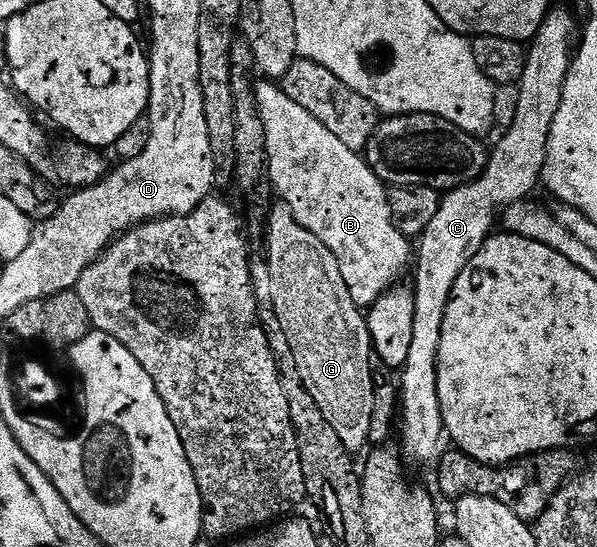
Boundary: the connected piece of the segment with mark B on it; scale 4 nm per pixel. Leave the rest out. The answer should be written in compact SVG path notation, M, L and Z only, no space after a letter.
M272 80L257 81L254 86L256 103L260 109L262 116L262 124L266 128L266 144L264 145L264 153L266 155L266 178L276 189L276 194L281 203L287 206L289 213L292 214L294 220L306 228L310 232L314 232L314 236L318 236L318 240L322 240L322 244L326 244L326 248L330 248L330 252L334 252L334 260L338 260L338 264L342 268L342 280L346 280L346 288L350 292L350 300L354 300L354 304L361 308L371 308L375 302L385 294L386 291L392 289L396 278L404 269L409 269L410 263L414 258L413 243L402 232L398 232L398 228L394 228L392 217L390 216L390 208L388 204L388 190L385 183L380 181L380 177L368 167L367 161L357 151L346 148L346 144L342 144L342 140L338 140L338 136L334 136L334 132L330 132L330 128L322 128L322 124L318 124L318 120L314 120L314 116L310 116L310 112L306 112L306 108L299 107L294 104L294 100L290 100L290 96L286 96L284 90Z

